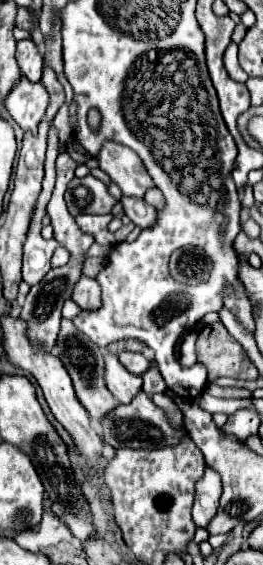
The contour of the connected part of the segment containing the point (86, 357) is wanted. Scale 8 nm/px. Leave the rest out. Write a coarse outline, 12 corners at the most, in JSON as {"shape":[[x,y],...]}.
{"shape":[[61,320],[53,352],[77,400],[99,422],[119,402],[103,382],[103,350]]}

